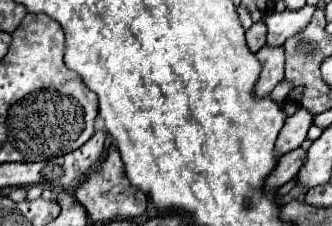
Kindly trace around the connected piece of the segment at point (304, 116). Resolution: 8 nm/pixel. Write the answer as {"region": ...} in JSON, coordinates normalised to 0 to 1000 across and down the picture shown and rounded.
{"region":[[[898,473],[892,500],[873,509],[861,527],[855,562],[843,571],[843,597],[837,597],[837,624],[831,624],[831,677],[855,686],[855,677],[904,650],[940,544],[946,544],[946,509],[928,482]]]}

